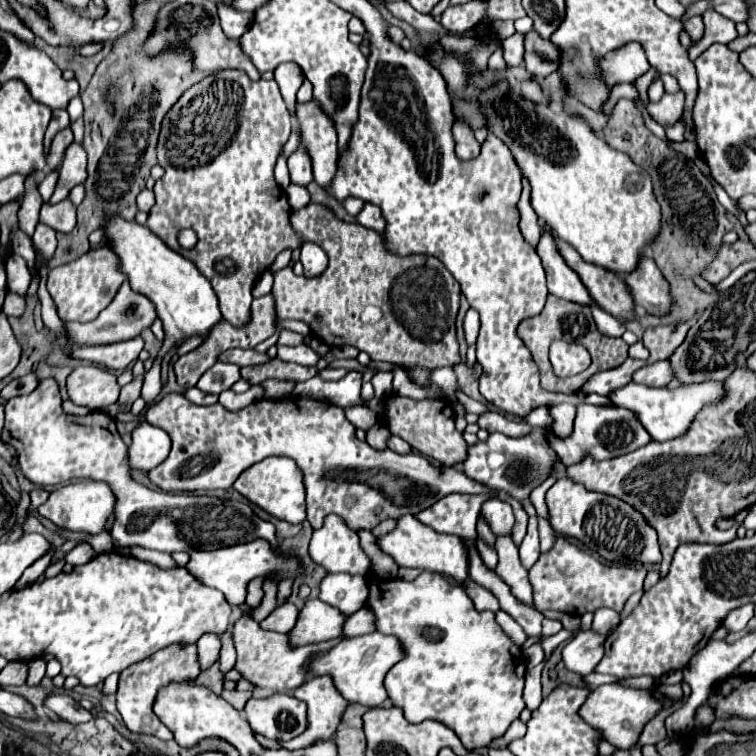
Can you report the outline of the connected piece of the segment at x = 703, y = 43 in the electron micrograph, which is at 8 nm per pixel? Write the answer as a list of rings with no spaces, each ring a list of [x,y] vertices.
[[[707,10],[703,14],[705,18],[705,34],[701,40],[697,40],[691,48],[689,48],[689,58],[695,60],[701,52],[705,52],[711,44],[715,42],[721,42],[721,44],[727,44],[731,40],[737,38],[737,30],[735,30],[735,22],[731,22],[729,18],[713,12],[713,10]]]

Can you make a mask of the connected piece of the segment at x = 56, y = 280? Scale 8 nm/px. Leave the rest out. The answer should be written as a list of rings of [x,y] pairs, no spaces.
[[[99,248],[89,250],[89,254],[83,254],[81,258],[67,262],[59,268],[51,268],[47,276],[47,290],[57,304],[57,312],[63,322],[91,322],[101,310],[111,304],[113,296],[125,280],[127,276],[119,270],[119,256],[113,254],[111,248]]]

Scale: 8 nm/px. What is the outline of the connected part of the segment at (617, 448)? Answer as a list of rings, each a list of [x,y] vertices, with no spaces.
[[[577,406],[577,416],[573,422],[573,430],[567,438],[557,438],[555,432],[547,432],[549,446],[565,466],[579,464],[583,458],[591,456],[597,462],[619,458],[623,454],[629,454],[645,444],[651,442],[651,436],[645,432],[645,428],[637,422],[633,412],[617,406]]]

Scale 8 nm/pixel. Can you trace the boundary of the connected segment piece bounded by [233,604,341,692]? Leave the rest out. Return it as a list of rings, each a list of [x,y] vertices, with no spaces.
[[[241,604],[239,608],[243,610],[243,616],[233,626],[233,640],[235,640],[235,650],[237,650],[235,668],[255,688],[267,688],[271,692],[293,692],[295,688],[299,688],[307,680],[307,674],[303,670],[303,664],[307,662],[307,658],[317,652],[325,652],[325,650],[333,648],[341,640],[341,638],[335,638],[335,640],[323,642],[323,644],[307,644],[307,646],[291,648],[287,644],[287,640],[289,640],[287,634],[261,630],[259,624],[245,614],[249,610],[249,606]]]

